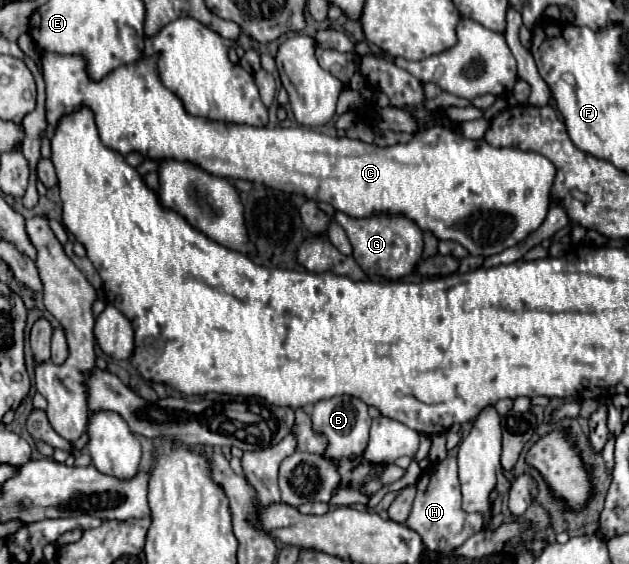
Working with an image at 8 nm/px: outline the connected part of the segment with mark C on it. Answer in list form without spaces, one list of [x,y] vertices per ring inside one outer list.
[[[41,51],[43,77],[47,85],[45,115],[49,129],[57,125],[61,115],[75,111],[81,103],[91,107],[103,145],[121,155],[139,153],[145,159],[189,161],[215,177],[245,179],[271,189],[301,193],[313,201],[331,203],[337,211],[351,217],[369,217],[373,213],[403,213],[413,219],[423,231],[431,231],[437,239],[461,243],[471,255],[495,255],[523,241],[529,233],[541,227],[551,203],[551,185],[555,181],[555,165],[533,151],[499,149],[485,139],[471,141],[457,131],[431,127],[417,131],[405,145],[377,147],[347,137],[329,137],[305,127],[251,127],[195,117],[185,111],[183,101],[169,91],[157,73],[155,57],[141,57],[135,63],[121,65],[103,79],[95,81],[87,73],[87,61],[81,55],[59,55]]]

